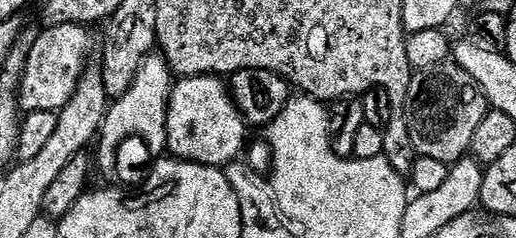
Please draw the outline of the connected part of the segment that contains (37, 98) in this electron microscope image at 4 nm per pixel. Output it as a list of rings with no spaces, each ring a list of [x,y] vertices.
[[[63,24],[41,30],[39,40],[27,56],[27,68],[23,72],[17,98],[25,114],[31,112],[51,112],[57,114],[75,95],[76,86],[90,65],[89,53],[94,53],[95,42],[90,31],[83,26]]]

